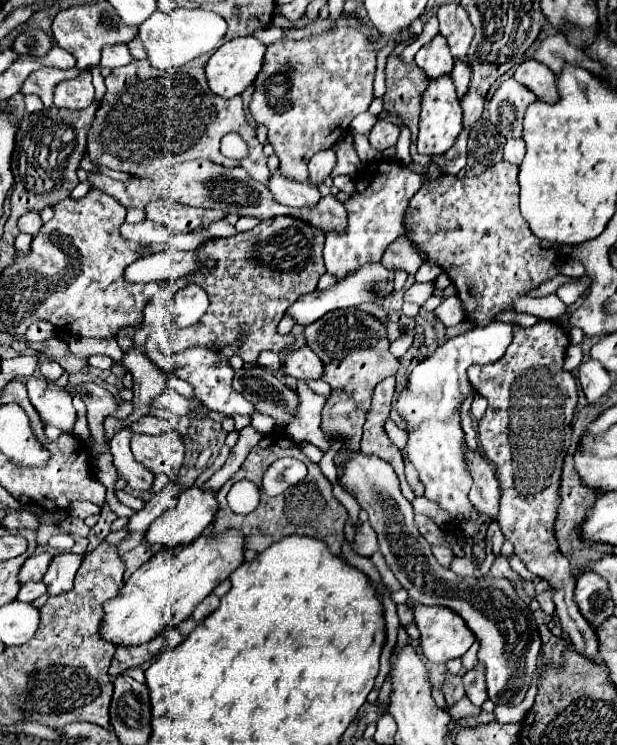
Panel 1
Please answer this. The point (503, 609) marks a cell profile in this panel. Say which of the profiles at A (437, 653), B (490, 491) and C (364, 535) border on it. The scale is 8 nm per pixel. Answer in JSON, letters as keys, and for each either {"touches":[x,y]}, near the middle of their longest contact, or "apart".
{"A":{"touches":[451,610]},"B":"apart","C":{"touches":[376,534]}}

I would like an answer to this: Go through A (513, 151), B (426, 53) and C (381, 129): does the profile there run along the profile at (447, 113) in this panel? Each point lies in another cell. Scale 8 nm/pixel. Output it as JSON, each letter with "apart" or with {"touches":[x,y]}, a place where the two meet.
{"A":"apart","B":{"touches":[439,75]},"C":"apart"}

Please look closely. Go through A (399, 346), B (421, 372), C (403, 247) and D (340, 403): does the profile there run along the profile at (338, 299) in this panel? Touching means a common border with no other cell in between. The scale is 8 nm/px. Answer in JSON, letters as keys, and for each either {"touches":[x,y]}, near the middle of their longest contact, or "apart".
{"A":"apart","B":"apart","C":{"touches":[386,266]},"D":{"touches":[328,312]}}

